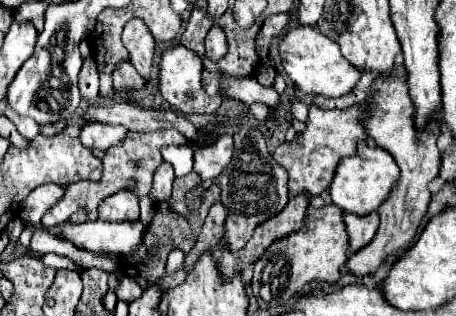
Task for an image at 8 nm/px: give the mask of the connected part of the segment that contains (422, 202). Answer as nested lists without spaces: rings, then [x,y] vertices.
[[[393,74],[381,76],[379,82],[375,84],[373,98],[369,100],[371,106],[371,118],[367,122],[367,132],[369,138],[375,140],[383,150],[393,154],[395,162],[401,168],[401,178],[391,196],[379,206],[379,230],[375,238],[355,252],[347,264],[345,270],[355,274],[355,276],[365,276],[373,274],[381,268],[385,258],[389,254],[397,254],[403,248],[409,248],[415,242],[417,228],[427,212],[431,192],[429,192],[429,182],[439,174],[439,150],[437,150],[437,136],[439,136],[439,124],[431,122],[423,134],[417,134],[415,124],[413,124],[413,102],[407,92],[407,78],[395,78]]]

